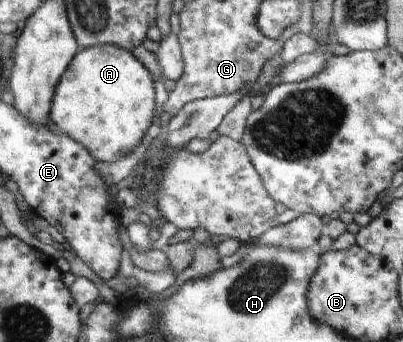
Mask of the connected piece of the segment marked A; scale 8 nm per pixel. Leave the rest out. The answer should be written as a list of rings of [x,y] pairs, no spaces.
[[[95,45],[78,51],[70,62],[56,89],[56,97],[52,105],[52,121],[60,132],[65,132],[70,139],[78,140],[86,147],[97,162],[118,161],[134,151],[145,141],[146,129],[152,125],[152,117],[156,111],[154,99],[154,79],[138,59],[130,51],[115,45]]]

